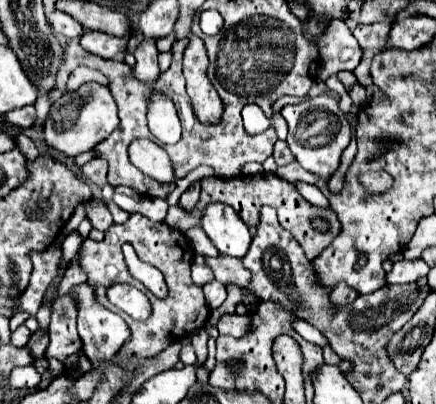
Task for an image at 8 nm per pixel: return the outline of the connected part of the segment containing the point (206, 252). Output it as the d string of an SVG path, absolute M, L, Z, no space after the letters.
M194 226L194 228L186 230L184 236L188 238L188 242L190 242L190 246L194 248L194 252L198 252L198 254L202 254L202 256L218 256L218 254L220 254L220 252L214 248L214 244L210 244L208 236L202 232L200 226Z

